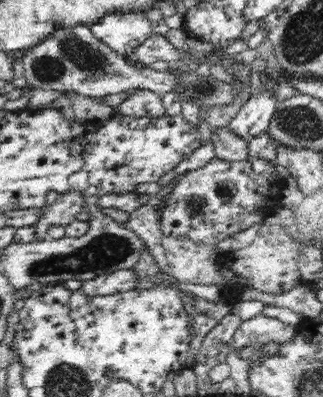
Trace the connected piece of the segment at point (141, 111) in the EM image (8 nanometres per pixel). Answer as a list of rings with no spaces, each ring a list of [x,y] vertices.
[[[147,90],[131,92],[130,96],[117,106],[116,112],[138,118],[150,117],[154,120],[168,115],[161,95]]]

